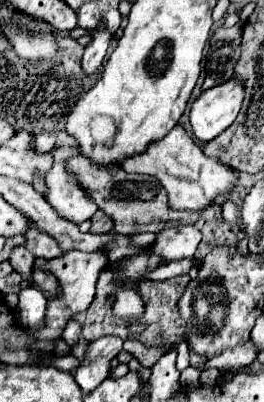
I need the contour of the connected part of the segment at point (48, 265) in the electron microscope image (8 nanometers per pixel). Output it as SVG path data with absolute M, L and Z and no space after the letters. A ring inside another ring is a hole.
M97 249L95 253L83 253L83 251L67 251L65 255L57 257L57 259L35 259L33 263L33 271L35 269L45 269L51 271L61 285L61 297L55 297L49 301L47 305L47 327L41 331L33 331L33 335L37 337L37 345L33 345L33 349L39 351L53 351L53 341L61 337L67 321L77 315L79 311L85 311L89 307L89 303L93 301L95 295L95 283L99 279L99 273L107 267L107 259L105 259L105 251ZM59 325L59 329L55 329Z

